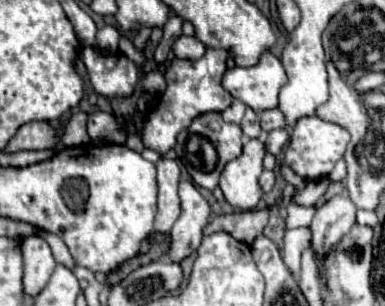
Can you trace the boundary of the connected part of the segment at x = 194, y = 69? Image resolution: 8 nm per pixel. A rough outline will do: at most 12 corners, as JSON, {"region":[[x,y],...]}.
{"region":[[227,50],[173,58],[141,132],[165,156],[193,118],[223,112]]}

